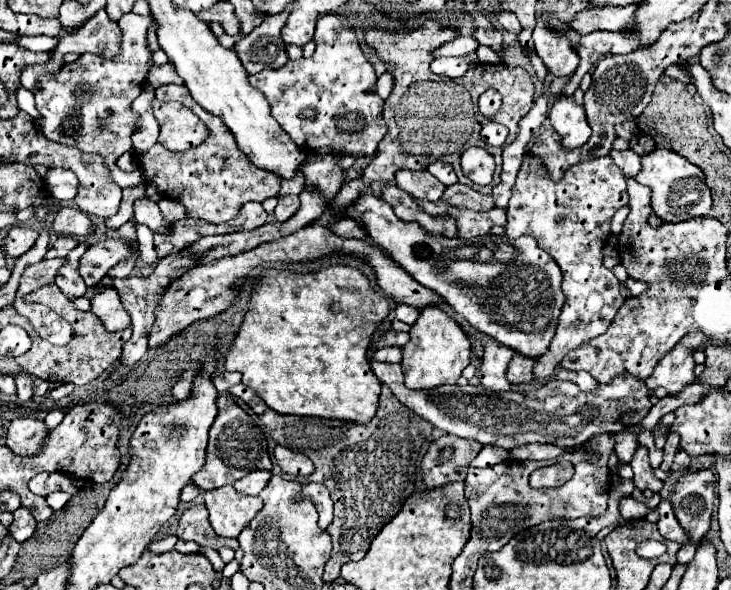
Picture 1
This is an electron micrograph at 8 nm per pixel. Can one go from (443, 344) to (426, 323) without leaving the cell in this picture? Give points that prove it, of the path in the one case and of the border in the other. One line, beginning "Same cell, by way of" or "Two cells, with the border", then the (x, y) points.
Same cell, by way of (427, 338)

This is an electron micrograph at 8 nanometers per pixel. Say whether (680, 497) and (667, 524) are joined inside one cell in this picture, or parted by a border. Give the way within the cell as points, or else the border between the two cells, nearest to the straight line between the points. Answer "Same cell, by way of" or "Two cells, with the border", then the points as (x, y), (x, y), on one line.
Two cells, with the border (669, 501), (673, 507), (677, 522), (679, 522), (681, 528), (683, 528), (688, 536), (688, 542), (682, 545)

